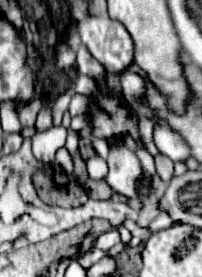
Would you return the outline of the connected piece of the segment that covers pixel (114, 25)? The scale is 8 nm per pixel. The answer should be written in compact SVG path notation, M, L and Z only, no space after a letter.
M86 16L80 22L78 34L82 38L82 44L108 72L122 74L134 58L132 38L128 30L116 20Z

